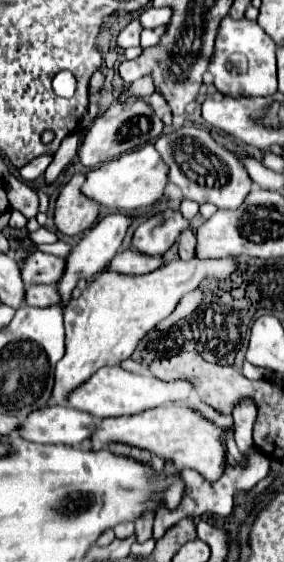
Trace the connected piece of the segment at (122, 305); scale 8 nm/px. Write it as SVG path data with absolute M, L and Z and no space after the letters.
M235 257L223 259L191 259L191 261L171 261L149 275L127 277L113 271L103 271L97 279L81 293L75 301L71 299L65 309L65 355L55 369L55 387L51 405L65 401L69 391L87 381L99 367L117 365L129 359L135 351L139 339L153 329L157 323L165 321L181 297L197 289L205 279L227 279L237 271Z

